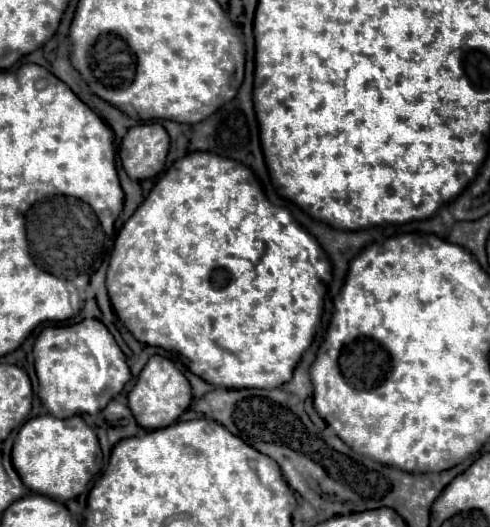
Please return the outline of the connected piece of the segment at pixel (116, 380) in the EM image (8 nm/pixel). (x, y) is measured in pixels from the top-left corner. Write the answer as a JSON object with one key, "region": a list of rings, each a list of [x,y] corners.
{"region":[[[85,319],[75,325],[45,327],[33,345],[33,357],[39,379],[39,399],[57,419],[99,413],[131,379],[125,355],[121,357],[121,349],[113,335],[97,319]]]}

